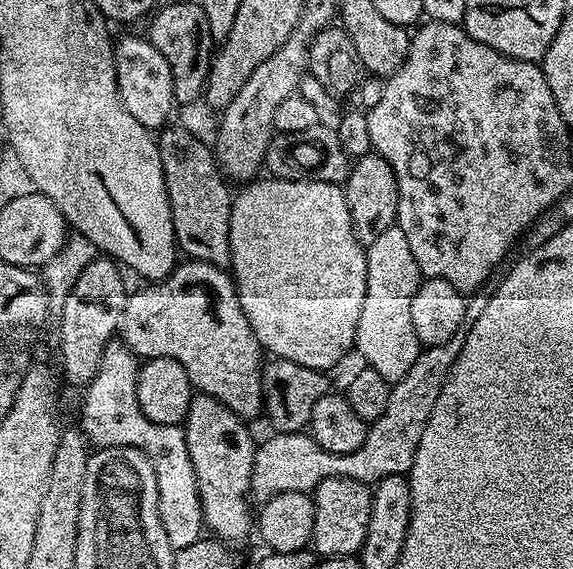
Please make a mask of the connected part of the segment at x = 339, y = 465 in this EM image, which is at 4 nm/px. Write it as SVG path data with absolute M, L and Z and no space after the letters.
M480 290L466 301L464 320L457 332L441 345L424 347L419 353L417 362L409 366L409 374L405 378L391 384L389 406L385 406L385 414L381 418L370 421L367 437L357 450L349 454L333 454L321 446L306 431L275 432L264 444L260 443L255 450L253 470L251 471L250 495L262 502L277 494L290 492L314 493L318 484L325 478L340 476L353 478L357 482L374 486L381 478L390 476L407 476L413 466L413 458L419 449L421 434L425 434L425 422L429 422L429 414L433 414L433 406L445 386L447 377L455 359L461 354L461 346L465 346L465 338L469 334L473 322L485 310L488 293Z

